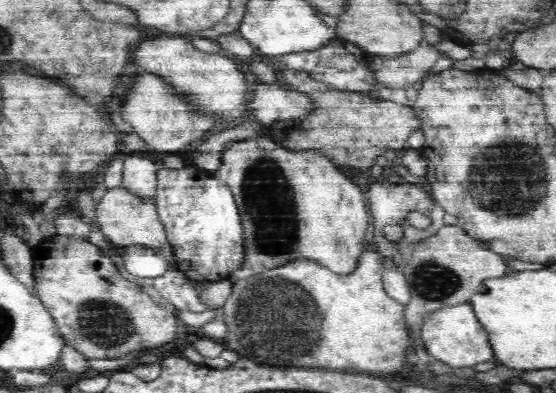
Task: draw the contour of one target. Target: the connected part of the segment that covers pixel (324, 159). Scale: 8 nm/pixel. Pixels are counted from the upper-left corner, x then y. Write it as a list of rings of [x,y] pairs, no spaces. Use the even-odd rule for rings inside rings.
[[[268,135],[238,140],[222,150],[220,165],[213,173],[232,190],[244,229],[242,261],[227,272],[227,277],[236,282],[282,265],[294,257],[313,257],[314,261],[336,273],[350,273],[364,249],[369,213],[366,210],[366,195],[344,175],[341,167],[324,149],[290,149]]]

